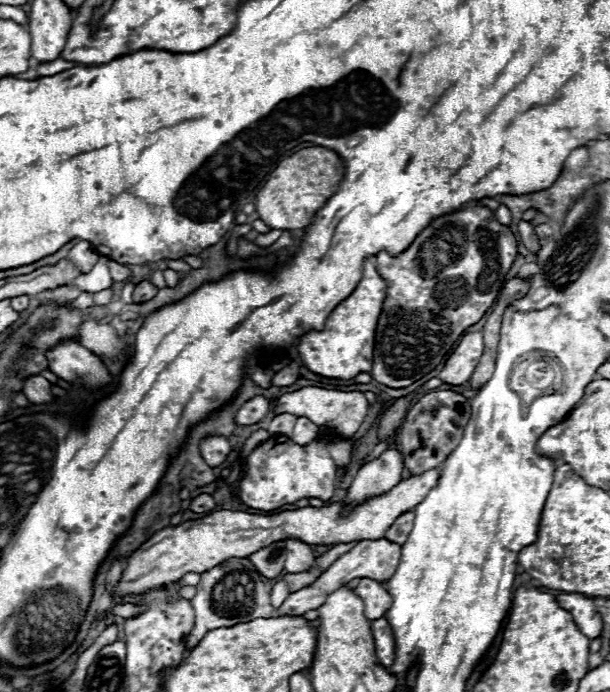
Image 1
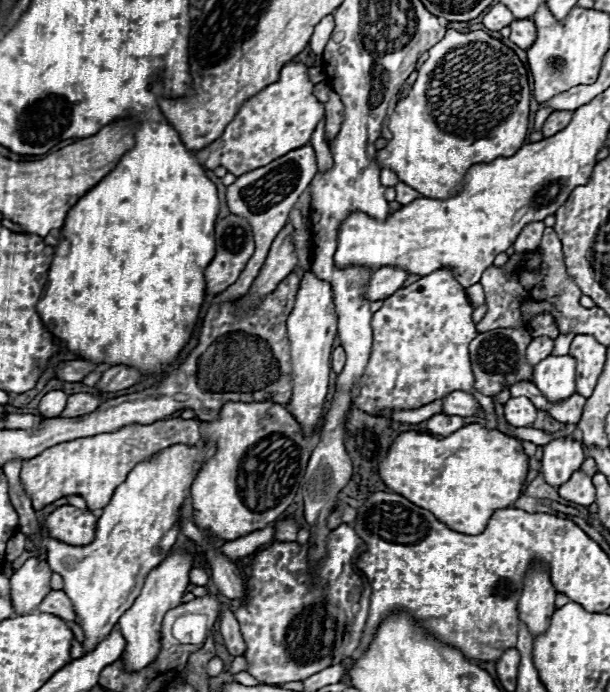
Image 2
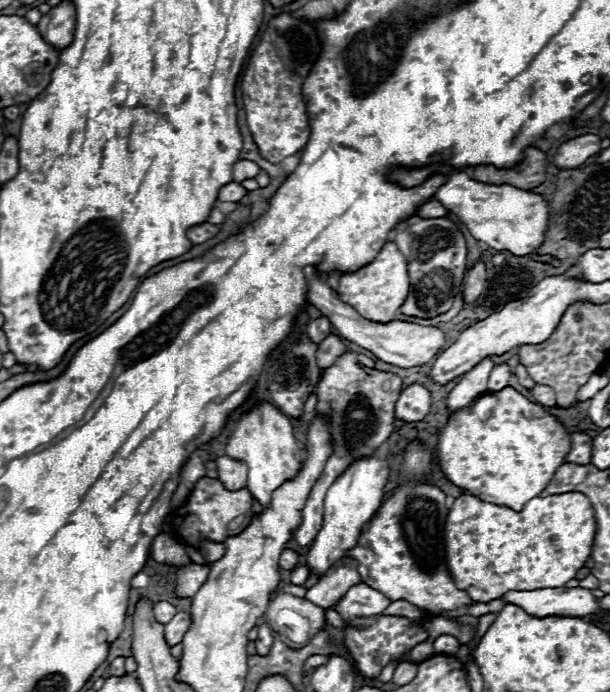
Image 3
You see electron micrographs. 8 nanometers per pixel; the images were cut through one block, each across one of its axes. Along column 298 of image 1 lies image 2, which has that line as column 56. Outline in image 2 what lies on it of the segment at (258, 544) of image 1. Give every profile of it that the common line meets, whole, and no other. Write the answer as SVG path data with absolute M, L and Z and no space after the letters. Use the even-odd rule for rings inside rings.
M60 506L46 518L46 530L50 538L70 546L86 546L94 540L98 518L90 510Z

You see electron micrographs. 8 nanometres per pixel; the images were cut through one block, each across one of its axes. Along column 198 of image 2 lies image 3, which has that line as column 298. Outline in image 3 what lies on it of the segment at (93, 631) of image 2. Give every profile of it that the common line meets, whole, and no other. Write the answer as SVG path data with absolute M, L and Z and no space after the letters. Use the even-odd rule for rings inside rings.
M262 402L252 406L248 412L242 412L236 422L234 430L226 440L226 456L246 462L248 466L248 490L252 496L262 504L270 504L270 496L274 488L282 486L286 480L294 478L298 468L304 462L304 448L294 438L294 428L290 418L284 416L274 404Z

